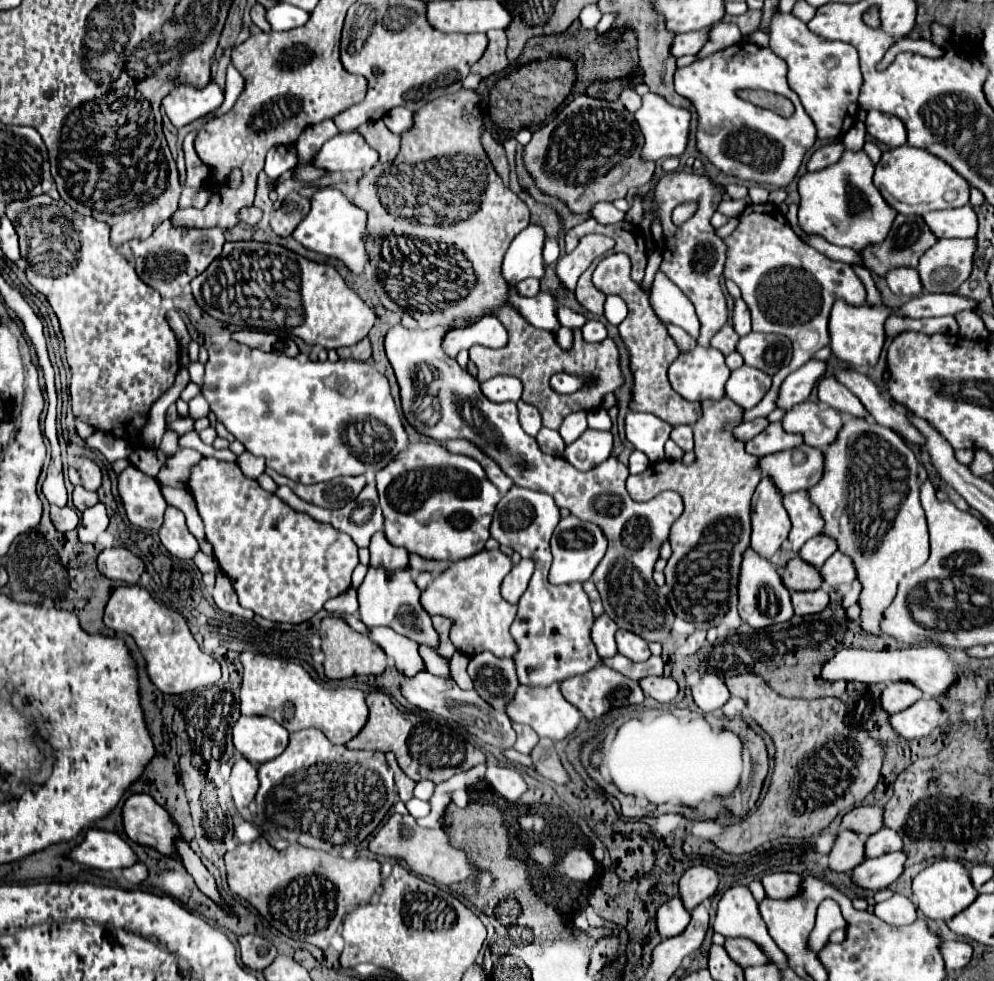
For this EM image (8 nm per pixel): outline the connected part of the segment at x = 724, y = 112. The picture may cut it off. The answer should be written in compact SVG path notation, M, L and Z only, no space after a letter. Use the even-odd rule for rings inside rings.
M749 41L735 43L689 67L677 69L675 91L691 99L699 115L697 149L723 173L775 187L787 187L797 175L805 153L815 143L815 125L801 101L789 89L785 73L785 61L781 61L771 49L757 47ZM739 89L765 89L789 97L795 105L795 113L791 117L781 117L773 111L761 109L739 99L735 95Z

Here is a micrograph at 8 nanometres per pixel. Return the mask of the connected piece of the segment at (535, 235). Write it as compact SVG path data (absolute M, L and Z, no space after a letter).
M531 223L525 227L511 243L503 259L503 277L515 285L525 277L543 277L545 263L543 263L543 243L545 243L545 229L541 225Z

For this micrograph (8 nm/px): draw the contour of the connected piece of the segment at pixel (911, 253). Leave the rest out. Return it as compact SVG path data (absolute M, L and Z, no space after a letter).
M897 215L889 237L881 245L861 251L863 263L871 273L885 277L893 267L917 265L919 257L937 243L929 225L919 215Z

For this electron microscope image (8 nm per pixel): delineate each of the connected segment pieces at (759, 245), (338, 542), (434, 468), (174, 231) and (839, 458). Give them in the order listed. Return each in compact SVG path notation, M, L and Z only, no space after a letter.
M749 205L739 215L739 221L739 227L725 239L729 251L723 275L739 285L741 297L751 309L753 331L781 333L793 341L793 361L789 369L777 373L763 401L745 411L743 421L753 421L777 409L777 395L783 379L805 365L819 349L829 345L827 321L833 303L843 299L849 305L863 305L865 287L851 265L833 261L805 245L775 205Z
M203 457L191 467L187 489L205 523L213 555L231 579L241 607L271 621L303 623L319 613L325 601L351 587L351 573L359 563L351 537L297 513L275 493L261 489L255 479L245 477L237 463Z
M437 441L415 443L389 461L389 465L377 473L377 493L385 517L385 537L391 545L405 547L409 553L425 559L447 559L451 563L485 549L491 537L489 525L493 521L493 511L501 499L499 489L487 479L483 467L475 459L453 455Z
M171 219L163 221L151 237L147 239L133 239L131 249L137 259L137 275L153 289L161 293L165 299L173 299L181 295L187 285L203 273L209 263L221 253L221 247L225 243L223 229L211 227L211 229L193 229L193 227L175 227Z
M851 417L845 419L845 429L841 429L841 437L837 437L835 445L829 445L829 449L825 449L825 477L815 485L815 489L809 491L813 503L825 517L825 531L837 537L839 551L849 553L849 557L857 565L857 577L863 583L859 597L863 609L861 625L867 633L883 635L879 629L881 613L893 601L901 577L921 567L929 557L929 533L925 513L919 503L917 467L917 457L895 431L881 427L875 421L857 421Z

